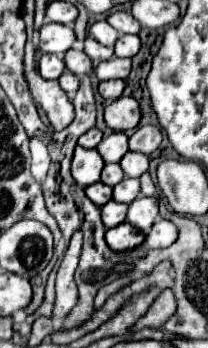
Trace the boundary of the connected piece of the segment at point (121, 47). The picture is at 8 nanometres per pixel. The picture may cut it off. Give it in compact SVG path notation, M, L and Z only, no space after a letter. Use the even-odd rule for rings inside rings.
M122 35L116 45L114 45L114 55L116 57L134 57L140 49L140 39L138 35Z

